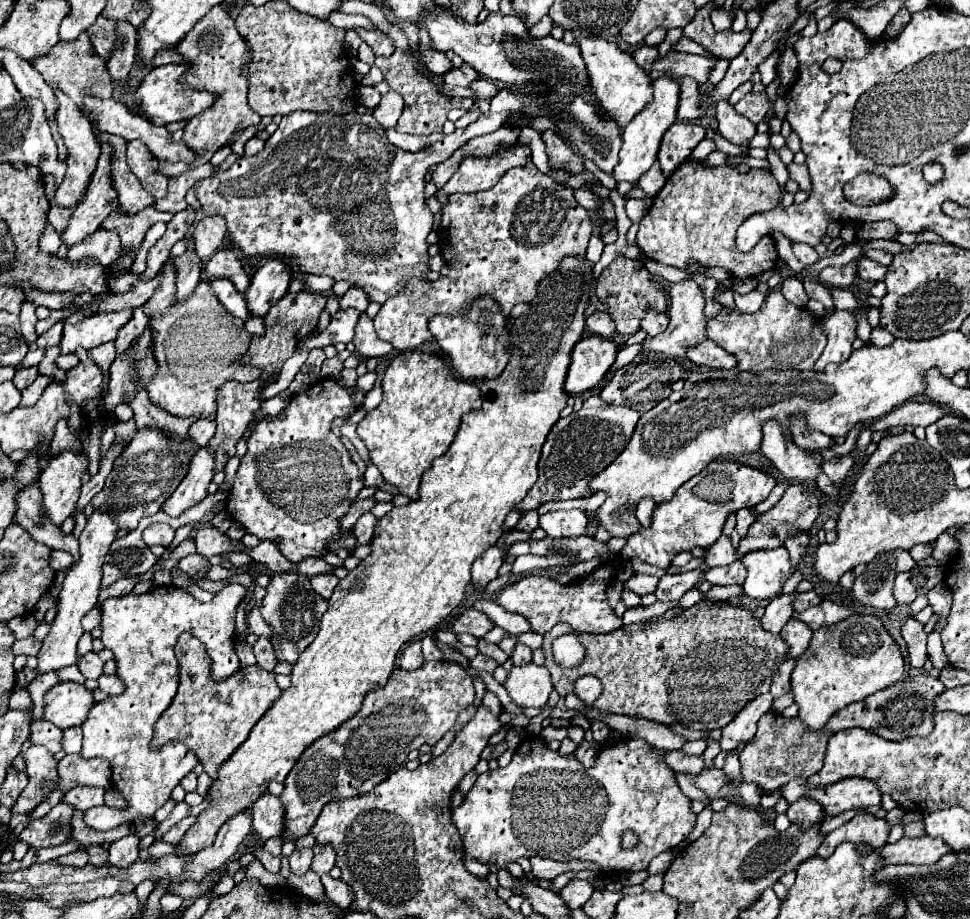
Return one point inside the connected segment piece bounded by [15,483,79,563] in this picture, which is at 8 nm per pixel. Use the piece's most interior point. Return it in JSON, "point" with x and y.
{"point":[29,515]}

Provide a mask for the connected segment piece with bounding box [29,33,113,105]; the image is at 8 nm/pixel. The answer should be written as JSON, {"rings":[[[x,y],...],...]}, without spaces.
{"rings":[[[81,33],[75,41],[59,41],[47,55],[35,57],[29,63],[43,75],[43,79],[51,87],[57,87],[65,95],[69,95],[75,101],[75,105],[79,105],[79,95],[83,95],[83,91],[95,91],[95,95],[103,97],[113,93],[113,81],[107,71],[107,63],[103,63],[103,59],[95,55],[95,49],[91,47],[91,41],[85,33]]]}

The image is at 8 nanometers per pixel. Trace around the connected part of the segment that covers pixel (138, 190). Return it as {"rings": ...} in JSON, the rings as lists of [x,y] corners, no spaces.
{"rings":[[[97,135],[97,141],[101,141],[103,137],[109,139],[111,145],[115,147],[115,155],[111,163],[113,165],[113,187],[119,193],[119,203],[125,209],[125,213],[135,215],[147,207],[153,207],[155,199],[151,199],[147,191],[143,191],[139,179],[127,167],[123,139],[115,139],[115,135]]]}

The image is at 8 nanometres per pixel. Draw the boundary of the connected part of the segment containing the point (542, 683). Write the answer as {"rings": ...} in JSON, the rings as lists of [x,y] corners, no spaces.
{"rings":[[[527,663],[523,667],[511,669],[505,681],[505,689],[515,705],[541,709],[553,691],[553,683],[547,667]]]}

